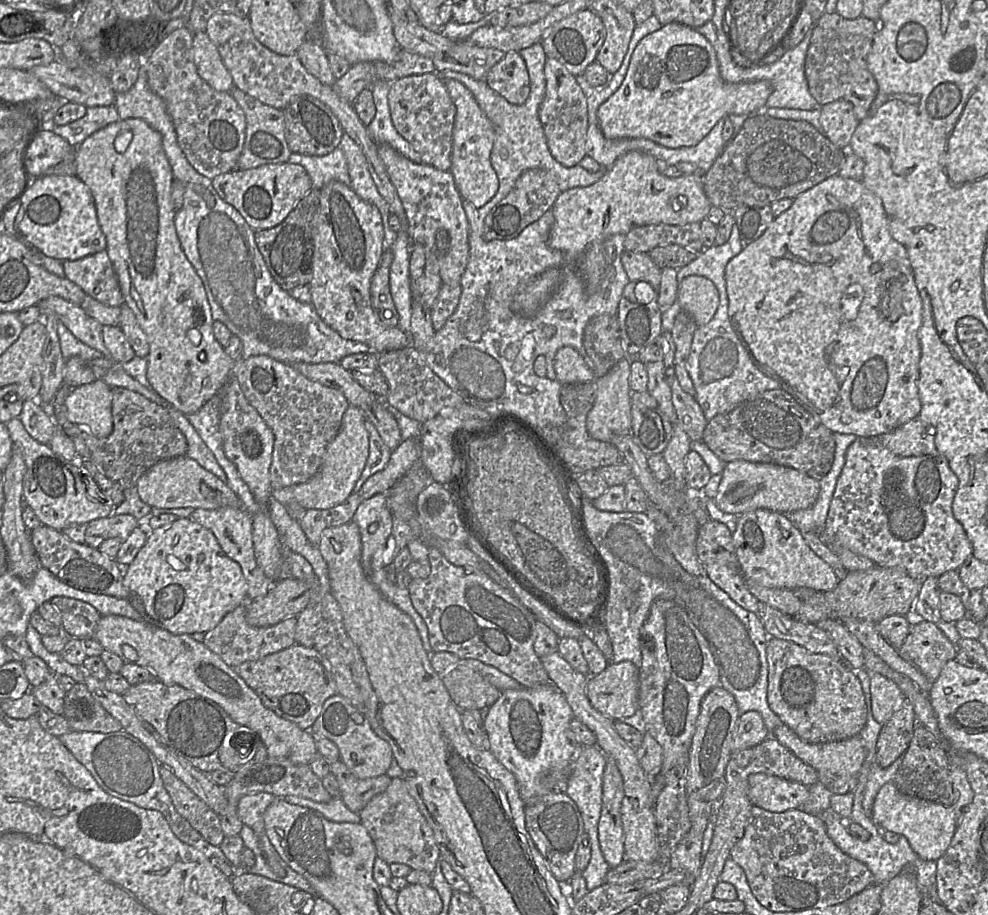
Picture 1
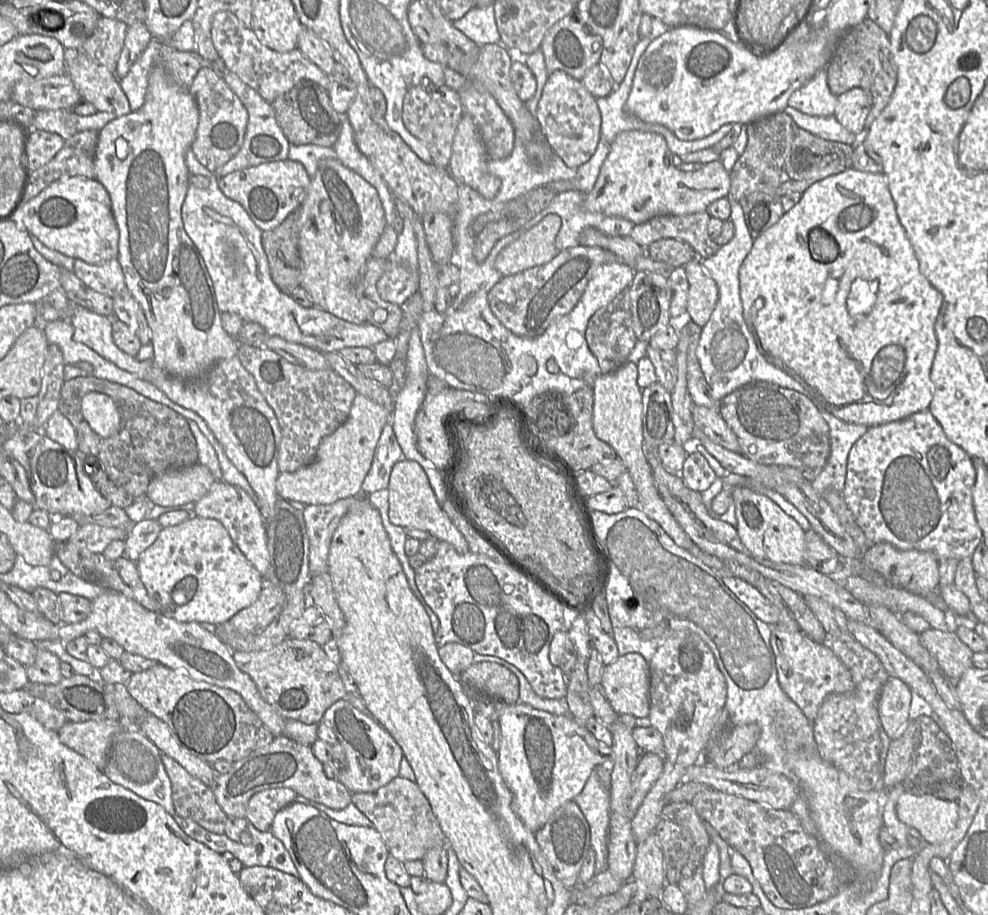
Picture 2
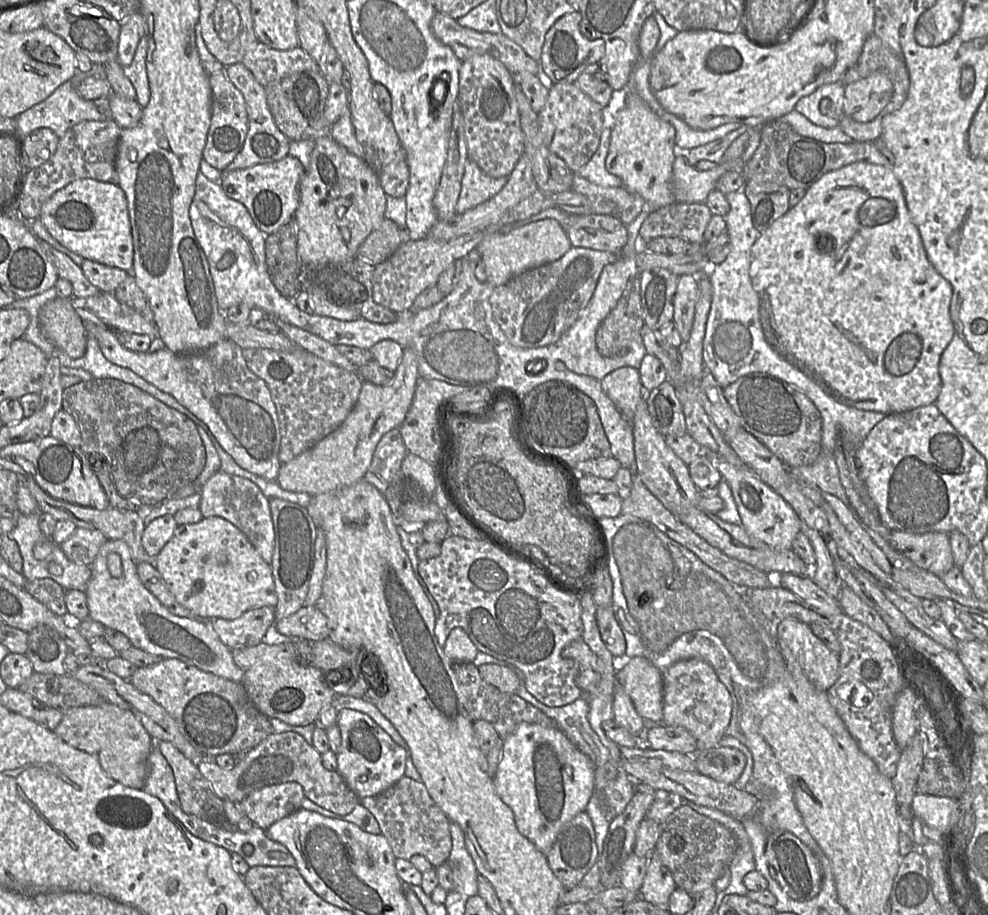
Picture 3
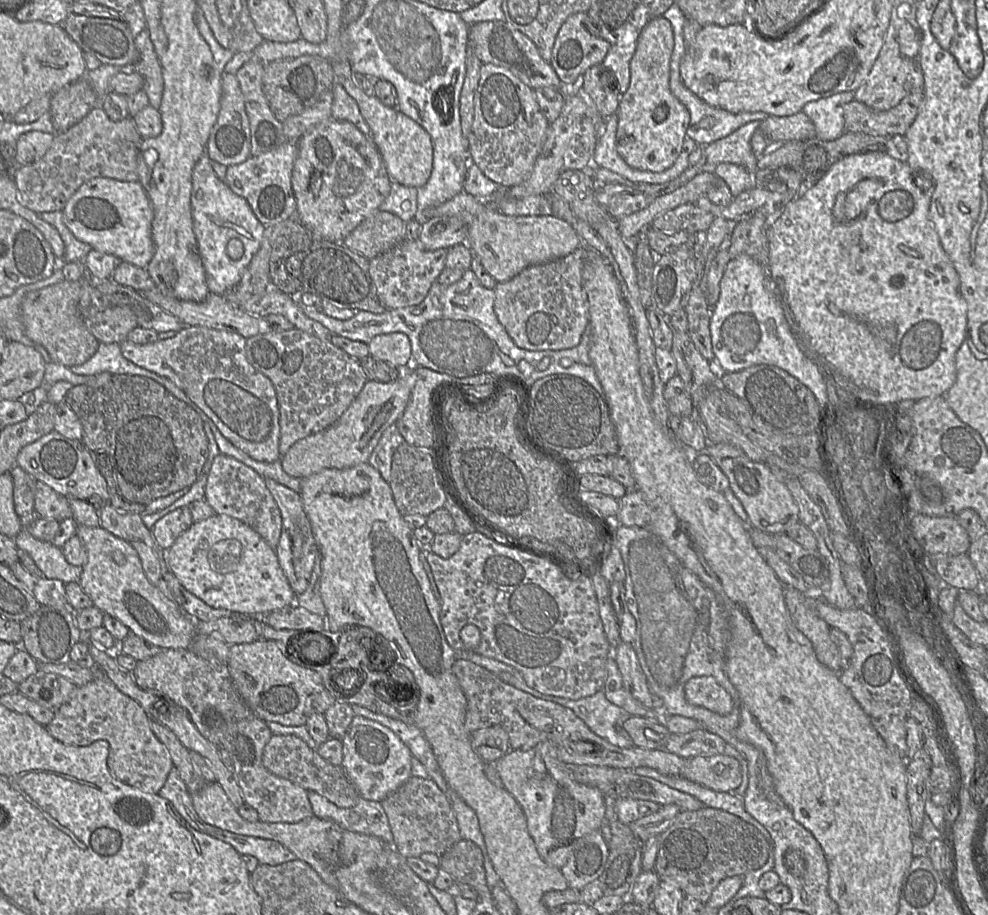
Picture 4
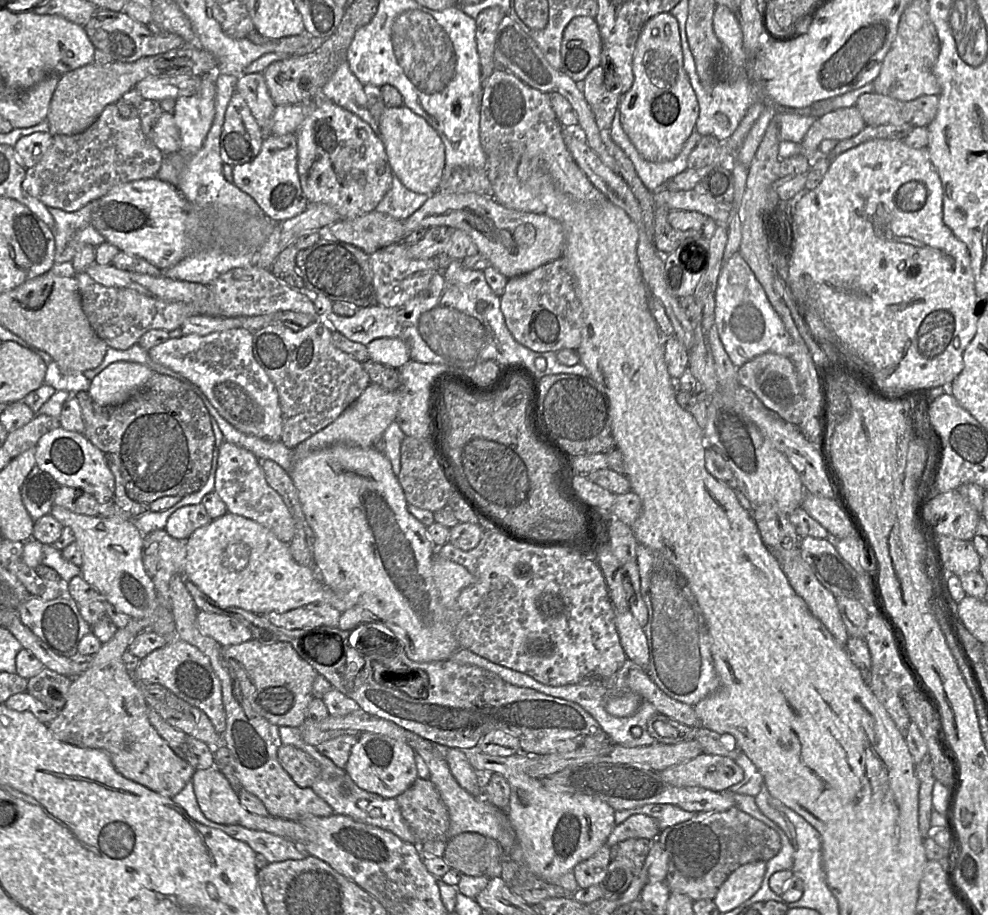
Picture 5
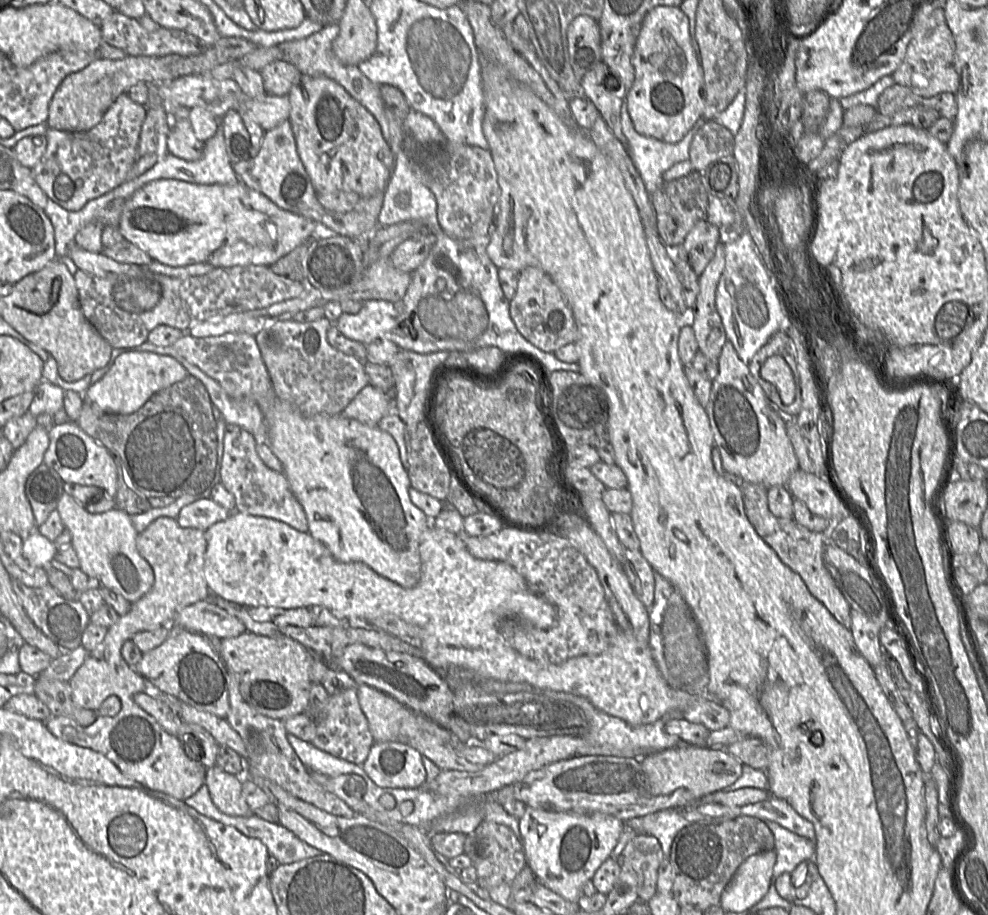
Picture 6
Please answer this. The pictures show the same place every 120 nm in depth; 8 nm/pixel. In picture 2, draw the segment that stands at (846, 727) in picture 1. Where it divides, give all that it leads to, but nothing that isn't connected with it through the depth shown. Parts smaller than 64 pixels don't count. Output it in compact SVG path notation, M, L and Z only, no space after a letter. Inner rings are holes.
M772 628L770 644L775 656L778 681L785 694L814 722L825 697L831 693L847 693L854 689L849 669L828 643L817 643L802 631L790 632Z

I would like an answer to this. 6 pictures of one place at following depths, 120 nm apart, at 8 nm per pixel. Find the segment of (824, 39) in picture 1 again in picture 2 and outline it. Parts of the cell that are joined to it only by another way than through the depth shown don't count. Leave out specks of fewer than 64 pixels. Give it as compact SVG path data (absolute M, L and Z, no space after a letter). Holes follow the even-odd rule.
M869 18L848 29L840 37L825 71L833 95L838 97L856 87L871 95L872 104L864 122L864 132L889 103L897 83L897 68L892 60L888 35Z

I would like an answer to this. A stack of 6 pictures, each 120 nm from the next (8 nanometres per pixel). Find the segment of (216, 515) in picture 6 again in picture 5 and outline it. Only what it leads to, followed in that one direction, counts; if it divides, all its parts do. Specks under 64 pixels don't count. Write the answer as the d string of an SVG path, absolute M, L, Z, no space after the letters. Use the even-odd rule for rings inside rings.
M202 504L188 505L172 513L164 529L171 537L186 540L196 529L212 520Z

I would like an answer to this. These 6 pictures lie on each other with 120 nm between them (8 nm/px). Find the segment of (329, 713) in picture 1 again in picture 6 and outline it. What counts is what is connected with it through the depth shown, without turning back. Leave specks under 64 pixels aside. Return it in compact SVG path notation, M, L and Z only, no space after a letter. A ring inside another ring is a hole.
M374 742L361 765L382 788L420 788L426 783L422 754L404 742Z

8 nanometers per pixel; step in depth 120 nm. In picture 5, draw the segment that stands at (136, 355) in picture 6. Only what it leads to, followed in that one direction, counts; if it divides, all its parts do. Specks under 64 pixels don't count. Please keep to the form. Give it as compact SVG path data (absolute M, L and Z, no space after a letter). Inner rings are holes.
M119 361L108 365L90 382L88 394L100 405L126 402L154 372L147 366Z

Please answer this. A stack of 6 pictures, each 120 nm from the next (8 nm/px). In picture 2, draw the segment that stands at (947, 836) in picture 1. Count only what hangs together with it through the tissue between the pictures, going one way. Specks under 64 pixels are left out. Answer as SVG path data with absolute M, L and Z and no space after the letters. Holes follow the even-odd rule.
M904 791L896 803L896 813L908 827L916 828L929 844L938 844L956 826L958 802Z

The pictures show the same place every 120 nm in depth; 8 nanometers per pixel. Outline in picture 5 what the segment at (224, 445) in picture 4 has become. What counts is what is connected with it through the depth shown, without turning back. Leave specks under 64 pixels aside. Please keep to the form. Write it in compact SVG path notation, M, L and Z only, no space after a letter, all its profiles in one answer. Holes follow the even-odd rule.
M189 382L187 385L203 401L208 414L216 421L224 441L252 452L258 459L272 460L287 472L291 469L292 449L287 448L280 440L270 441L239 432L218 414L197 386Z

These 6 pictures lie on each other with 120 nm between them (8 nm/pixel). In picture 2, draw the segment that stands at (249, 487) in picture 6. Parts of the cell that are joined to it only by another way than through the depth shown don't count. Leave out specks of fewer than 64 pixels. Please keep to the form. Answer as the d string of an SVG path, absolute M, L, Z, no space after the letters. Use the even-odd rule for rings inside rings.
M216 480L208 493L195 503L193 516L218 520L248 561L265 578L269 568L267 526L257 503L240 487Z

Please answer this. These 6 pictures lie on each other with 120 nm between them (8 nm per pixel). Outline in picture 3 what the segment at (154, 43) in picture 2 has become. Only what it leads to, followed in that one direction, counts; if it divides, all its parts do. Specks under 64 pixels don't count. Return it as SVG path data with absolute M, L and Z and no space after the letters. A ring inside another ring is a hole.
M144 35L140 39L131 64L127 67L123 67L125 76L131 81L135 88L135 100L142 108L148 104L151 96L146 69L147 52L148 40L146 35Z

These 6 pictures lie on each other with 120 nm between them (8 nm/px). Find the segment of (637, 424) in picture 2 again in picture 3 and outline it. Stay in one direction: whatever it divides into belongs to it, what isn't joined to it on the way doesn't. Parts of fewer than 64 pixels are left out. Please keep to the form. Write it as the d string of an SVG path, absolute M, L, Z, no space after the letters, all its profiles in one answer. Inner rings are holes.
M621 367L601 380L603 391L621 414L632 422L637 406L647 394L641 384L639 369Z

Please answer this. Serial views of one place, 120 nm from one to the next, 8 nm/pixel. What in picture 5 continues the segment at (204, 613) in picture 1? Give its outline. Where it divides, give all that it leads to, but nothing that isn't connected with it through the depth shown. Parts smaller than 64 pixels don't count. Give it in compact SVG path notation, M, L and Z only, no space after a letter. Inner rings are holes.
M226 513L207 525L196 529L186 539L186 559L183 575L202 593L221 608L237 607L258 615L270 612L283 613L307 604L321 602L330 604L340 613L358 602L358 592L336 592L327 587L315 567L298 564L292 557L289 543L282 542L263 525L239 515Z

